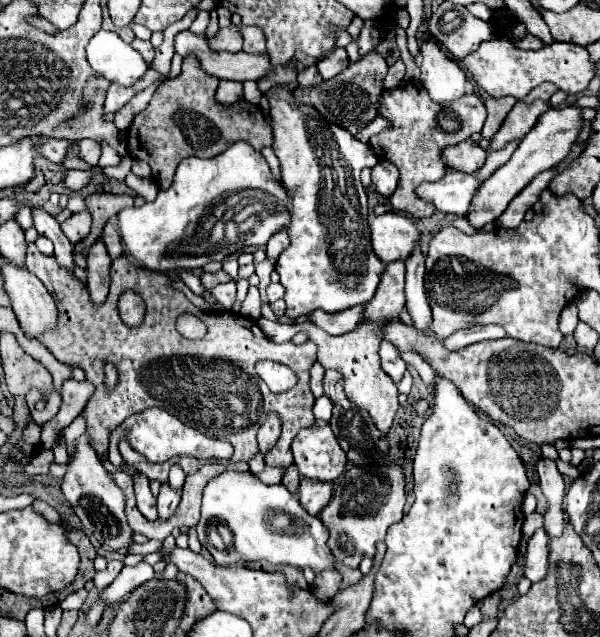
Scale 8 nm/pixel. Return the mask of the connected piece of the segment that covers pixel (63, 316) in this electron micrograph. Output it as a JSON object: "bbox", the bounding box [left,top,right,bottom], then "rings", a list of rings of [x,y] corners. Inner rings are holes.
{"bbox":[26,244,316,468],"rings":[[[28,244],[26,248],[26,268],[42,280],[50,296],[54,296],[58,310],[56,328],[42,332],[36,340],[40,340],[60,362],[82,368],[86,380],[96,386],[82,416],[86,418],[90,446],[96,450],[100,460],[108,458],[112,428],[120,426],[132,414],[148,408],[162,408],[208,436],[228,440],[234,446],[232,462],[250,460],[258,454],[256,432],[270,412],[278,412],[282,418],[282,436],[276,446],[266,452],[264,462],[266,466],[276,468],[288,468],[292,464],[290,444],[294,436],[300,428],[314,424],[312,406],[316,398],[308,384],[310,366],[316,362],[314,342],[308,340],[300,346],[292,342],[274,344],[252,318],[228,310],[204,312],[182,292],[170,288],[170,278],[166,274],[138,268],[128,260],[128,256],[120,256],[112,262],[110,294],[102,304],[94,304],[84,282],[74,278],[72,272],[66,272],[54,256],[38,252],[36,244]],[[126,290],[134,290],[146,304],[144,322],[136,328],[130,328],[120,320],[118,298]],[[182,312],[192,312],[206,322],[208,334],[202,340],[186,340],[176,332],[174,324]],[[264,358],[280,362],[296,372],[298,384],[286,392],[272,394],[254,370],[256,362]],[[104,364],[112,364],[118,370],[118,384],[114,388],[104,386]]]}

